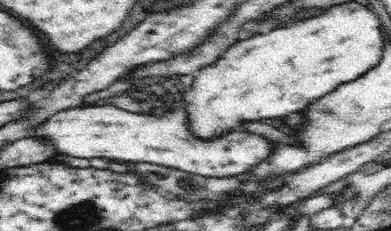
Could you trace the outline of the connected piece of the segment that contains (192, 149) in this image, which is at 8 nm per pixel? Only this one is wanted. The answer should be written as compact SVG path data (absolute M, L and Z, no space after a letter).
M94 105L94 108L70 107L70 110L64 108L64 110L54 111L53 114L50 114L48 120L36 128L36 136L48 138L48 140L42 141L48 141L54 151L55 148L58 148L60 154L76 156L76 158L105 158L124 163L149 162L208 178L230 178L232 174L240 174L240 170L248 170L248 166L253 166L254 162L260 162L260 158L264 158L264 154L268 154L268 138L242 129L228 131L219 137L211 138L211 140L198 140L196 136L192 136L192 133L188 132L188 128L184 128L184 110L182 109L160 111L160 114L142 116L142 114L114 108L114 105Z

